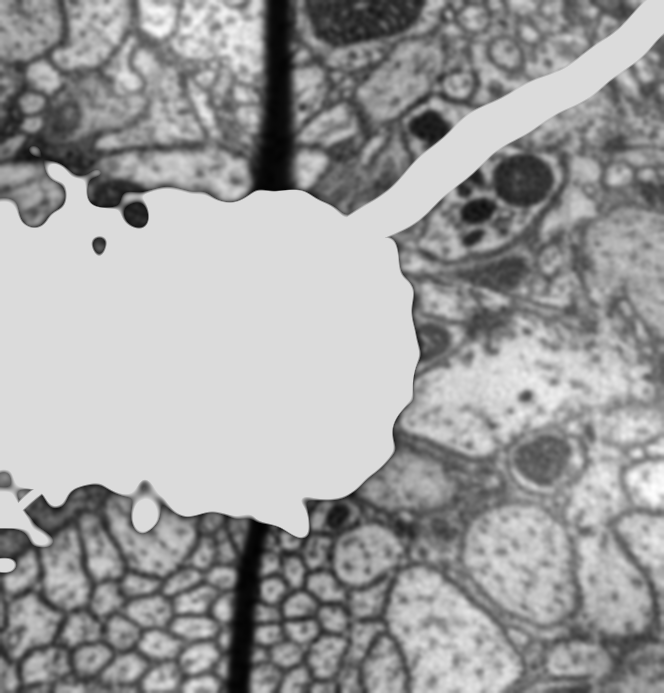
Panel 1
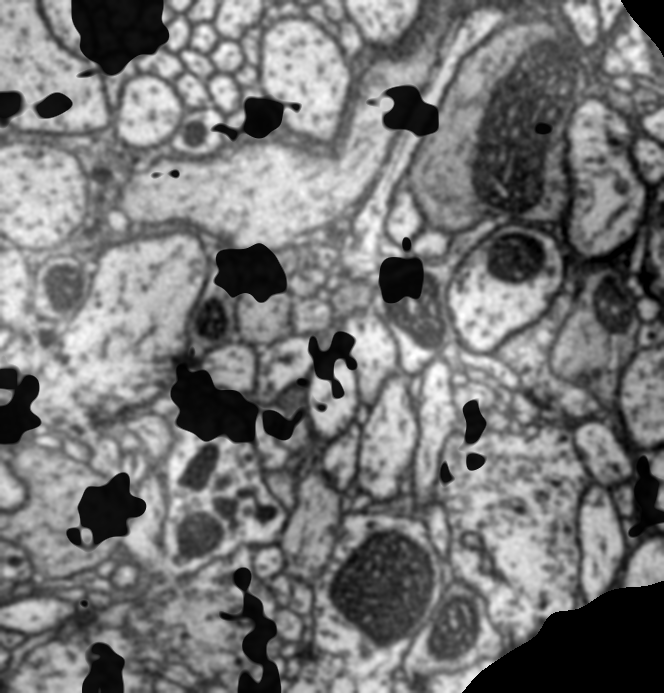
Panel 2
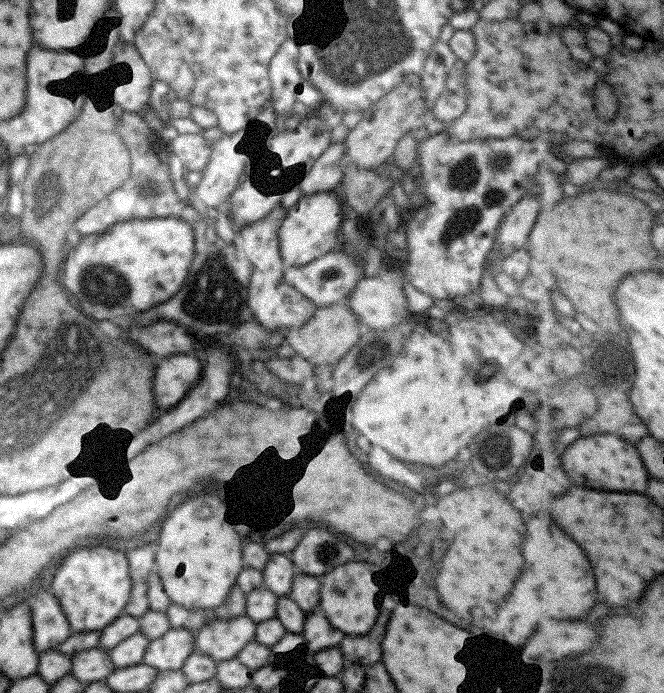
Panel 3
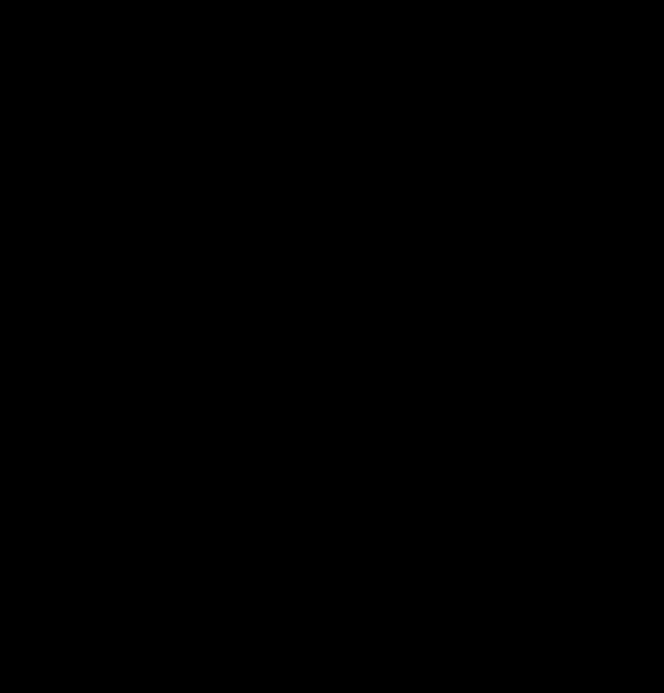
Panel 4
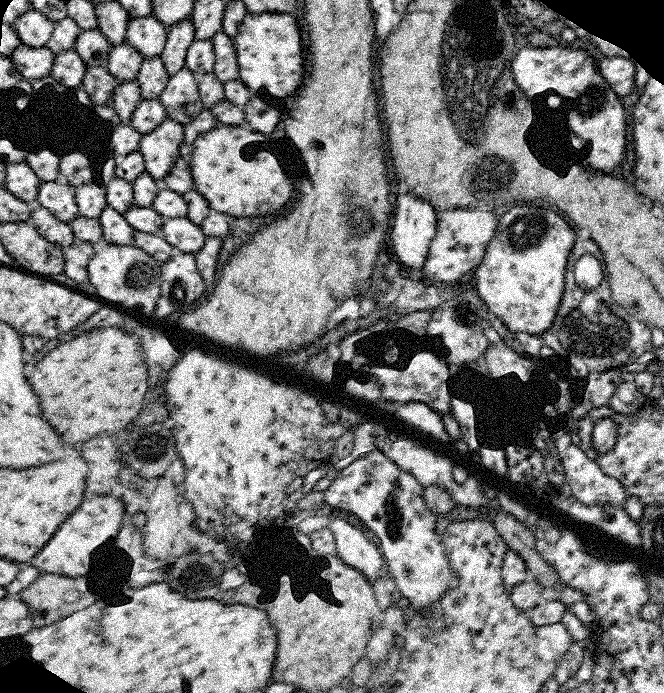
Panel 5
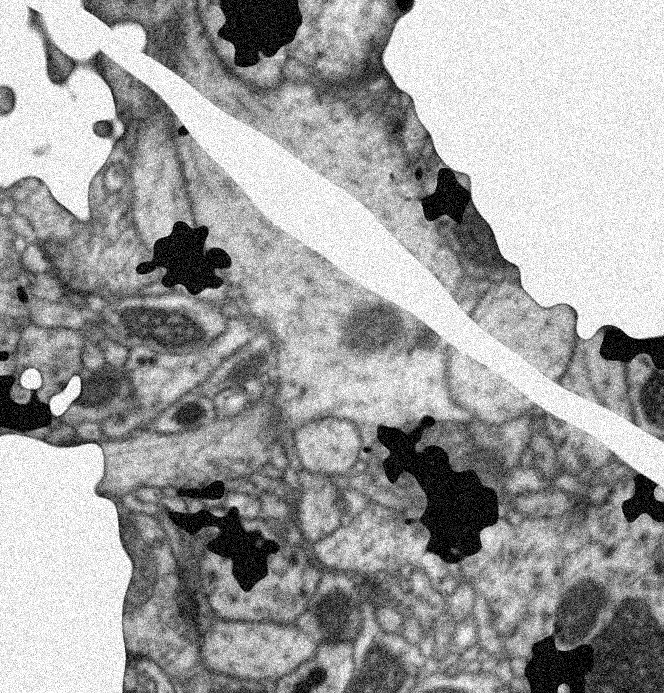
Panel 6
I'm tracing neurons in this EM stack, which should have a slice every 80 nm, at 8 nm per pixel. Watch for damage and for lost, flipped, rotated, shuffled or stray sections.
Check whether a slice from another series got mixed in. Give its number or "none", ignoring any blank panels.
6

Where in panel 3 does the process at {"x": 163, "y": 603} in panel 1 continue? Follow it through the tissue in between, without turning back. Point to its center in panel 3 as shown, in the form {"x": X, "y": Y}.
{"x": 89, "y": 667}

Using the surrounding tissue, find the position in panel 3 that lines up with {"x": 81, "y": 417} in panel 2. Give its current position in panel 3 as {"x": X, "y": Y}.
{"x": 544, "y": 324}

